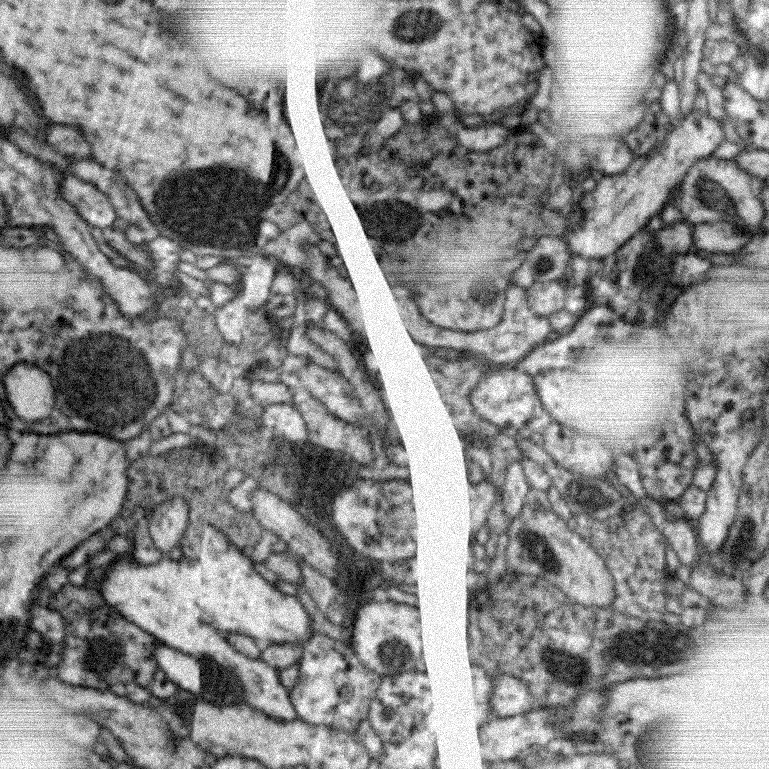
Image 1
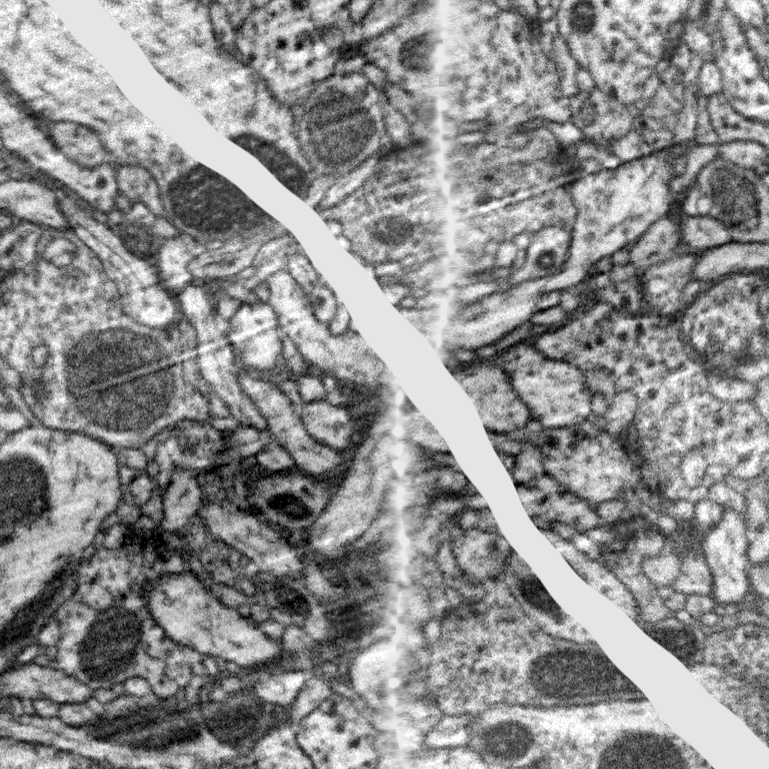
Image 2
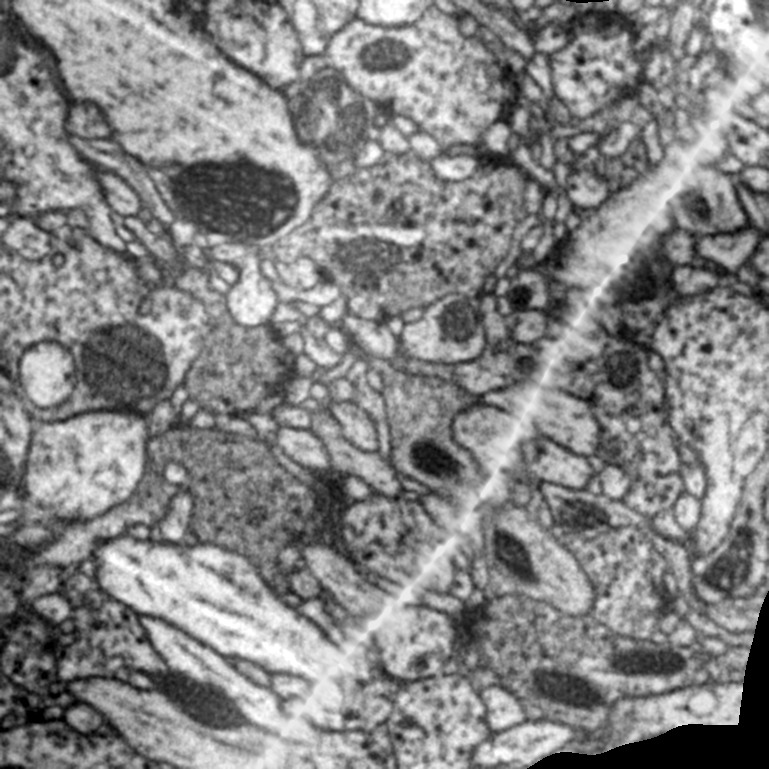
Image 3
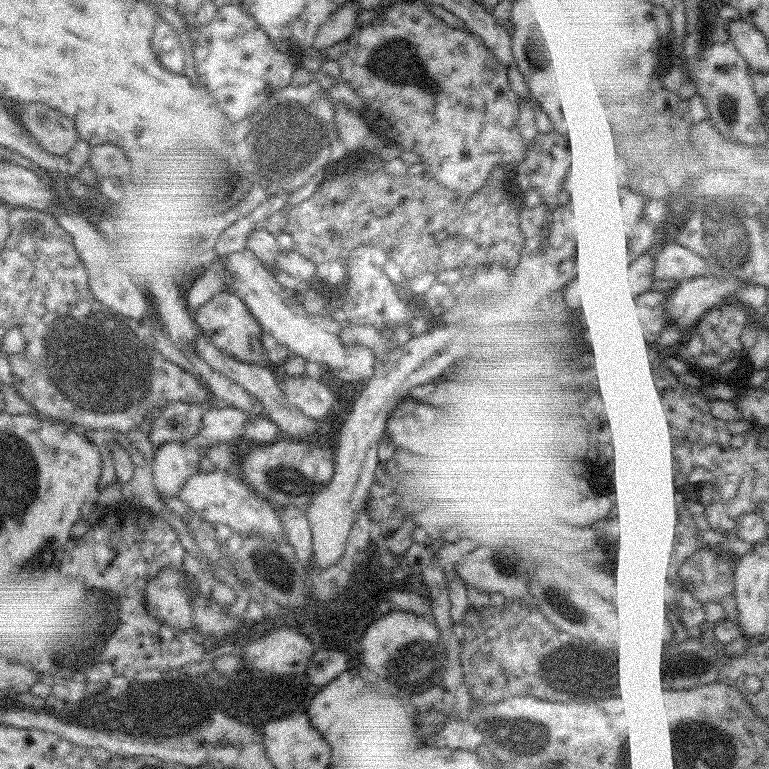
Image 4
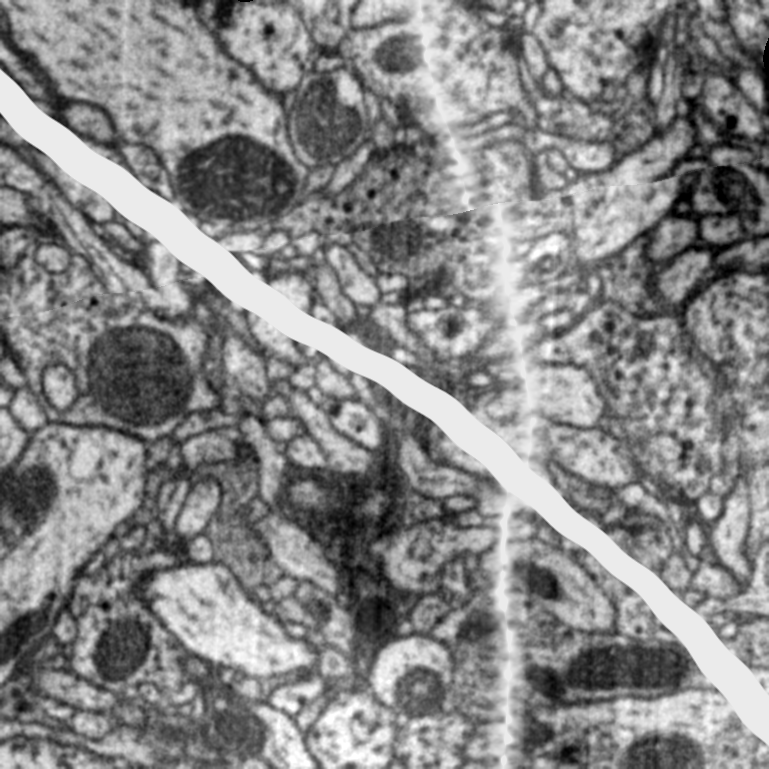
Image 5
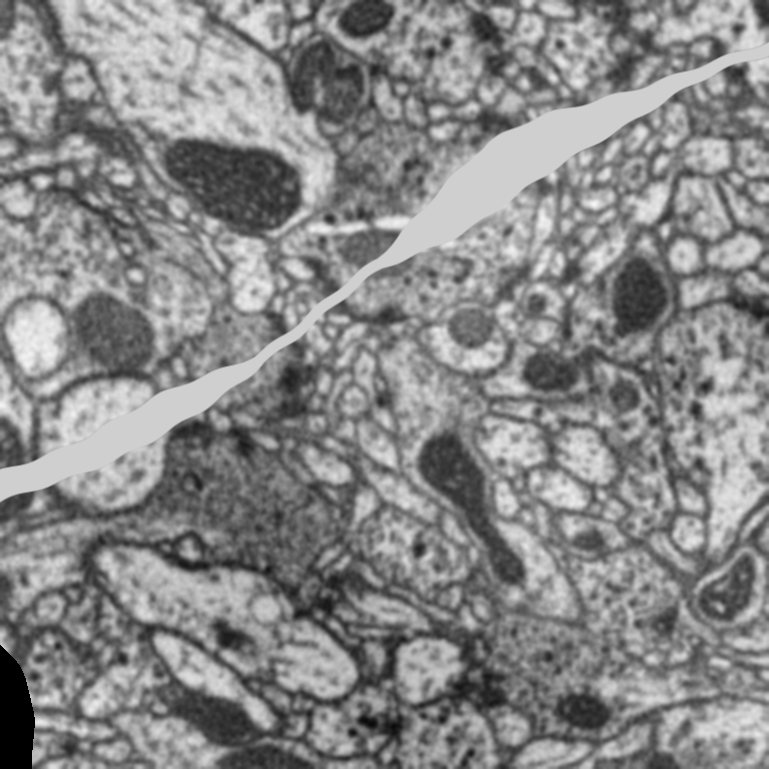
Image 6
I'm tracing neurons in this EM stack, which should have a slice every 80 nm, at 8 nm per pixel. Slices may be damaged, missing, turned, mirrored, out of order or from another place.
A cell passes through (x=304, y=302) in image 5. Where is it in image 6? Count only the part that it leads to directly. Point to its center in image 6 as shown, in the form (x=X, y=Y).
(x=252, y=280)

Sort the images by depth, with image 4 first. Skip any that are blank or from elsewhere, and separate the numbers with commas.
4, 2, 5, 1, 3, 6

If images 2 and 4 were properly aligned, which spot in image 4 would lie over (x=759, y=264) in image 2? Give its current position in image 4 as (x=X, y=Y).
(x=743, y=294)

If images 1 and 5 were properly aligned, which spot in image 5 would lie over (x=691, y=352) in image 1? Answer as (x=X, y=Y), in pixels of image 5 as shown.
(x=703, y=347)

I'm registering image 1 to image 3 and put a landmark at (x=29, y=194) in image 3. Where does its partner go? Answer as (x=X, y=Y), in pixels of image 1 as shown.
(x=5, y=213)

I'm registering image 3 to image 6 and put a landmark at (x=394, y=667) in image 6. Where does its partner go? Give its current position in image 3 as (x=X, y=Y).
(x=386, y=638)

